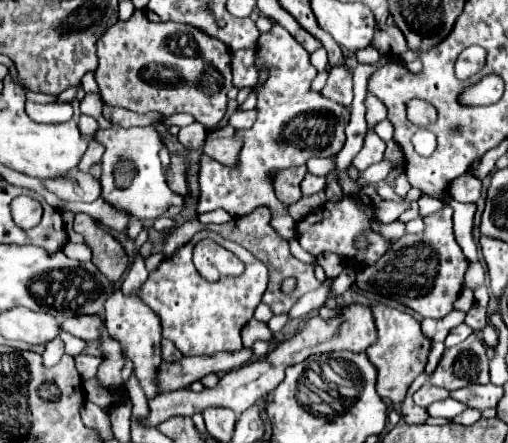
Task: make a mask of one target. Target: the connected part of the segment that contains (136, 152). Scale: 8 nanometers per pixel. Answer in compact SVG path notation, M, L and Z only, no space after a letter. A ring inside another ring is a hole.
M112 125L112 129L98 131L94 137L106 147L106 153L102 155L102 177L100 177L102 199L106 203L110 203L114 209L124 211L126 215L136 217L140 221L154 221L154 219L162 217L170 207L182 205L182 197L176 195L166 185L164 169L158 159L162 139L154 127L122 129L118 125ZM120 163L128 163L128 165L120 165ZM118 167L132 167L132 181L126 187L120 187L116 183L116 169Z

